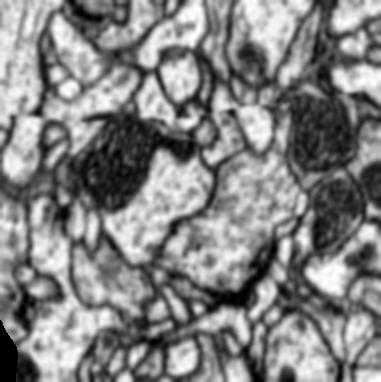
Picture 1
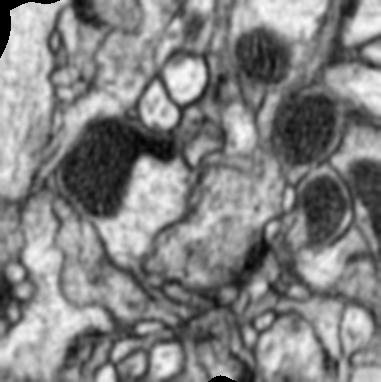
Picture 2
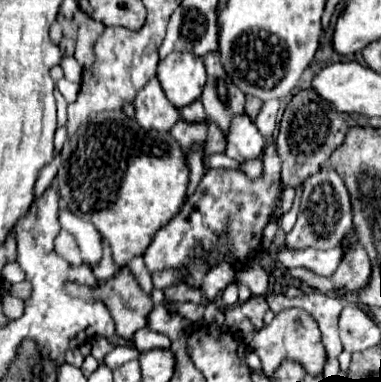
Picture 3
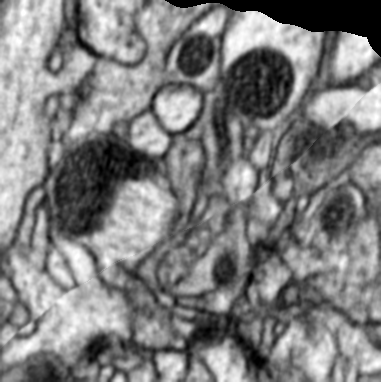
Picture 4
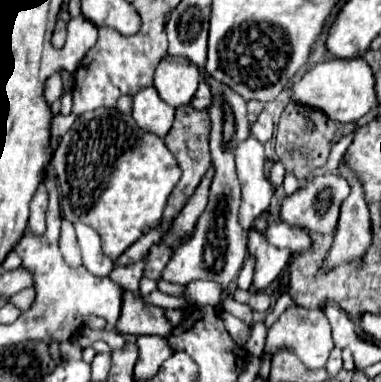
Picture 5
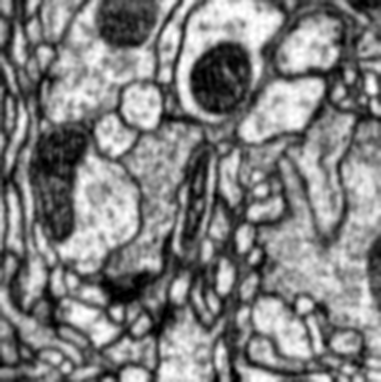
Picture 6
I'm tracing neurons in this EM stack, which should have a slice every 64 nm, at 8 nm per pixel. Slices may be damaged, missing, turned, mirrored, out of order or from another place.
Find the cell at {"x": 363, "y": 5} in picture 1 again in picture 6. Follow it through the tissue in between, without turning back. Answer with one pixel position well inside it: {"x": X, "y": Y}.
{"x": 311, "y": 50}

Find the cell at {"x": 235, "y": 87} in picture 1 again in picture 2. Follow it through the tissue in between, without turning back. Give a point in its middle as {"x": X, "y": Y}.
{"x": 253, "y": 99}

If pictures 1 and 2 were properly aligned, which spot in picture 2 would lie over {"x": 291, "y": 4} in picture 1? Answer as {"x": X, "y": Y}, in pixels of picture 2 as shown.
{"x": 310, "y": 5}

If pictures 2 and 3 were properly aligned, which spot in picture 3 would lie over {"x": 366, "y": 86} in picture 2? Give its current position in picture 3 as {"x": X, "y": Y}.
{"x": 364, "y": 88}

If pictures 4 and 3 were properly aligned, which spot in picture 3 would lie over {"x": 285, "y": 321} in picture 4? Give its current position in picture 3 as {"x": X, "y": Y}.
{"x": 275, "y": 307}

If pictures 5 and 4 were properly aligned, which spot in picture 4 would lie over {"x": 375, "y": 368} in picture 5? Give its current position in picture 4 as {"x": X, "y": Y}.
{"x": 380, "y": 376}

